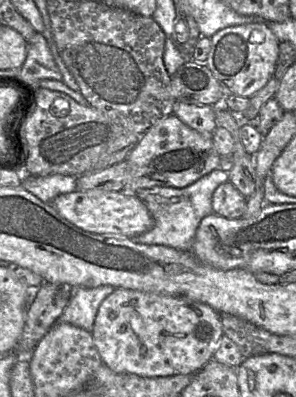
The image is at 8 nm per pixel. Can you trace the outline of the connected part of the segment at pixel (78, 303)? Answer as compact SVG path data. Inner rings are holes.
M102 285L95 288L75 288L58 321L69 323L92 332L101 302L115 289L110 285Z

